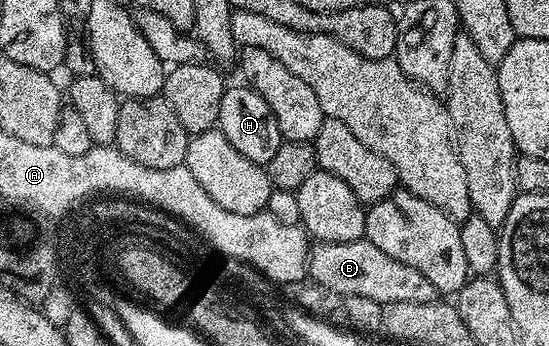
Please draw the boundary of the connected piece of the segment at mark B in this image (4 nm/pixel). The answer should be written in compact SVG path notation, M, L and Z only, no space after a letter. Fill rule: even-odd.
M365 238L356 242L336 242L335 244L315 243L310 250L308 276L311 281L334 290L342 296L372 298L383 306L392 302L420 302L432 304L436 300L436 291L432 282L412 266L388 258L384 250L372 246Z

